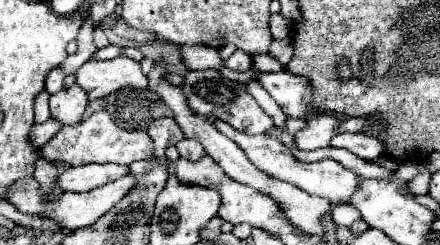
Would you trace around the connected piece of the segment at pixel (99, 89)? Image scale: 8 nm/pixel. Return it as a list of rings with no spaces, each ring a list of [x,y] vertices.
[[[125,55],[109,61],[87,61],[75,75],[77,83],[89,93],[91,101],[115,93],[121,87],[147,87],[147,77],[143,75],[141,65]]]

